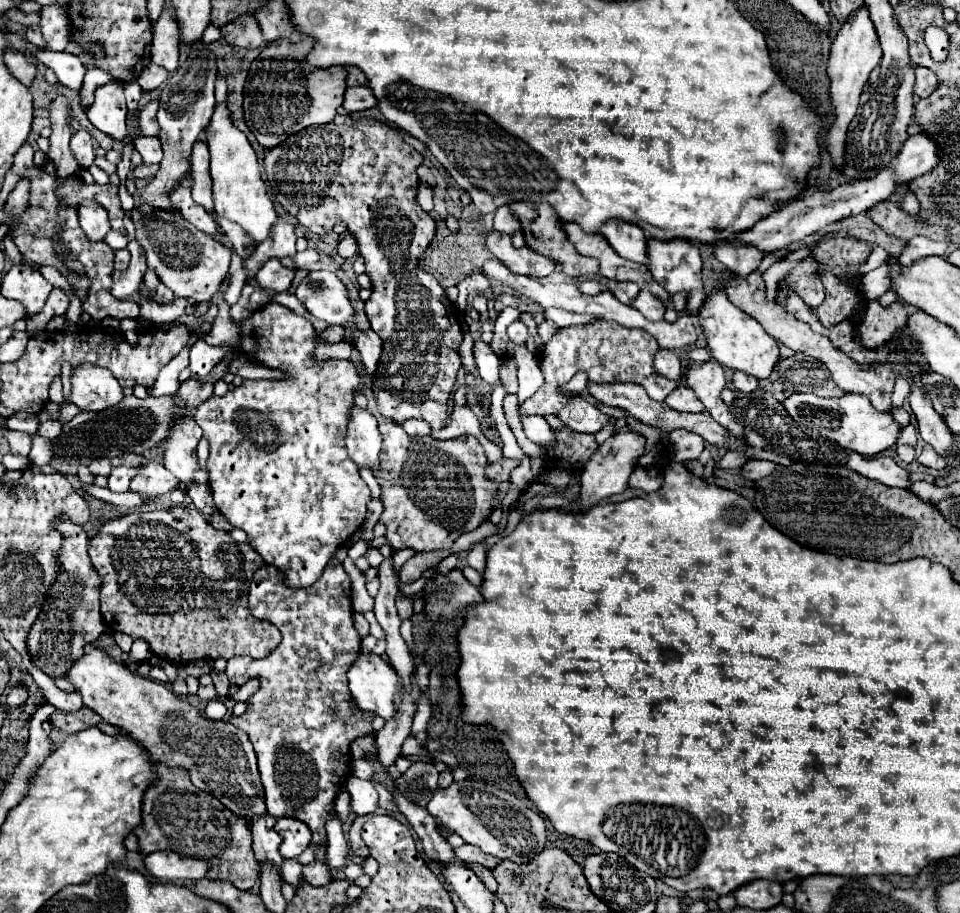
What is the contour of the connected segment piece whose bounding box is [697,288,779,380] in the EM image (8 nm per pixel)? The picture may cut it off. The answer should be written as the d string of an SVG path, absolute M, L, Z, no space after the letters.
M713 288L707 292L707 298L703 300L699 312L697 312L699 326L703 328L703 334L707 338L707 346L711 350L711 356L727 370L741 370L745 374L751 374L755 378L769 378L773 366L779 360L779 346L777 340L771 338L763 326L751 318L747 312L739 310L731 300L727 298L723 288Z

